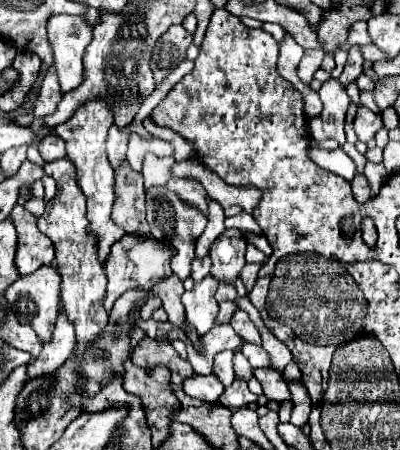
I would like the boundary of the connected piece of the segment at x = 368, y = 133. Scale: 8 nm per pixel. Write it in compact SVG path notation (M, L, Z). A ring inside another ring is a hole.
M358 108L356 118L354 118L354 130L358 134L358 140L362 142L370 142L374 140L376 132L382 128L382 118L380 114L368 110L368 108Z

